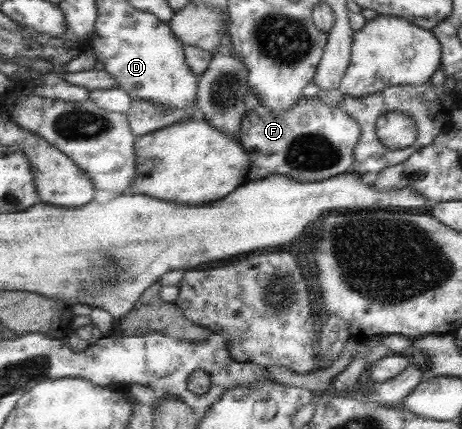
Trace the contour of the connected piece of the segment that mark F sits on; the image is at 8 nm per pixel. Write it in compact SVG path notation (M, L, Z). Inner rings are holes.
M318 96L302 97L293 107L281 111L271 111L261 105L248 109L237 138L251 159L251 167L247 171L249 181L285 175L307 183L349 172L355 145L361 137L359 122L340 107L327 106Z

